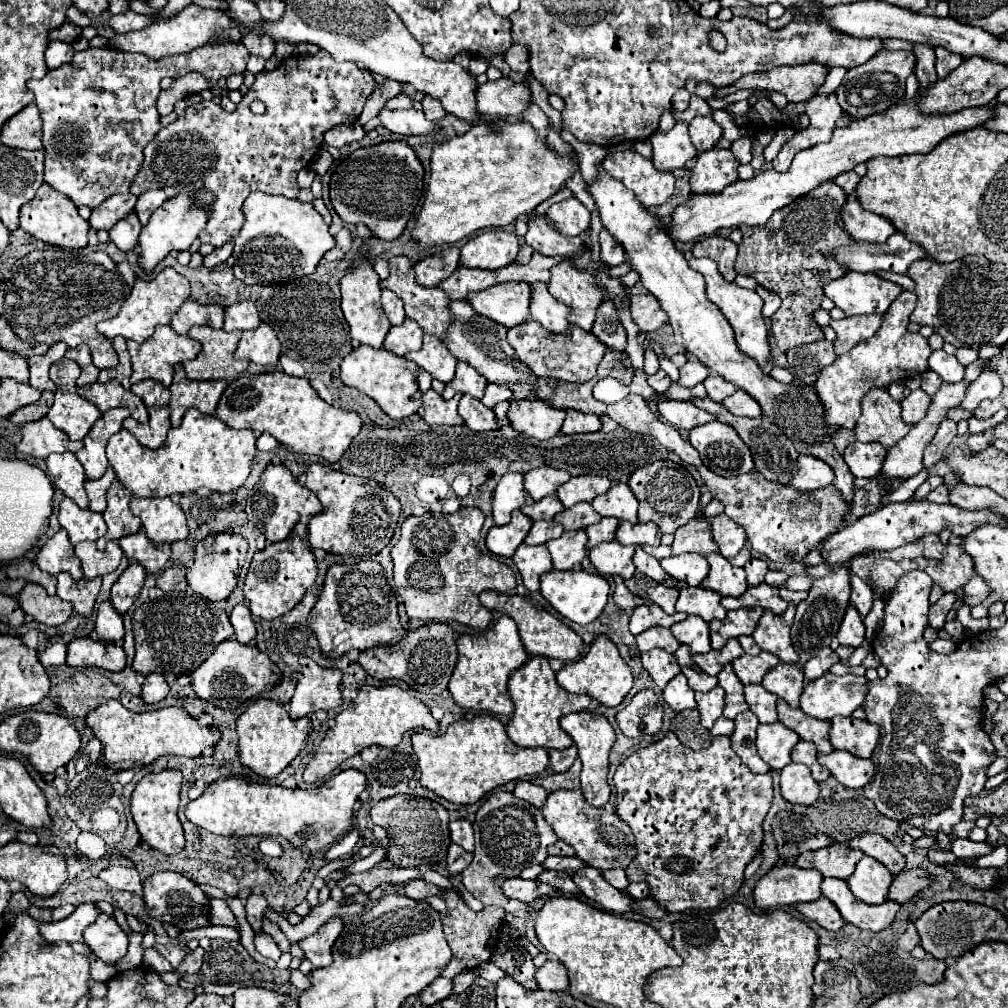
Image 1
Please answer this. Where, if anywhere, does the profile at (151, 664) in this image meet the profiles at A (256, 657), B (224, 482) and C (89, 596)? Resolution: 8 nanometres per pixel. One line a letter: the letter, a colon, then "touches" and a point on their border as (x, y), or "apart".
A: touches (211, 654)
B: apart
C: apart

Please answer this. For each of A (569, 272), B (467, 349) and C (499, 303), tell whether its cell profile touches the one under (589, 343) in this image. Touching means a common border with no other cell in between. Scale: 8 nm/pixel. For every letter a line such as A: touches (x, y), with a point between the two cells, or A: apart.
A: touches (580, 327)
B: touches (516, 357)
C: touches (518, 324)

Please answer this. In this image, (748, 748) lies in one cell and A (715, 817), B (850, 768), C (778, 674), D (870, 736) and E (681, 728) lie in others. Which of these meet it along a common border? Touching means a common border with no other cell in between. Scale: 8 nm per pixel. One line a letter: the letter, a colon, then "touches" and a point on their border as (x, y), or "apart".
A: touches (742, 761)
B: apart
C: apart
D: apart
E: apart

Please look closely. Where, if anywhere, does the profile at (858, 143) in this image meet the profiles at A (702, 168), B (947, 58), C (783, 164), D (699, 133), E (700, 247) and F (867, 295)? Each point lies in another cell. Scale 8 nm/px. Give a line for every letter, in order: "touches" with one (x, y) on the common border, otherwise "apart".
A: touches (716, 192)
B: touches (935, 63)
C: touches (801, 150)
D: apart
E: touches (705, 236)
F: apart

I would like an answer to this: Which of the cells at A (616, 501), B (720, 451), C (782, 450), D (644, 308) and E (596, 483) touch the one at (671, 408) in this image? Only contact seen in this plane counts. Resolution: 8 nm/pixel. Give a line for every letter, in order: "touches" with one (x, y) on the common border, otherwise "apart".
A: apart
B: touches (701, 424)
C: touches (703, 409)
D: apart
E: apart

